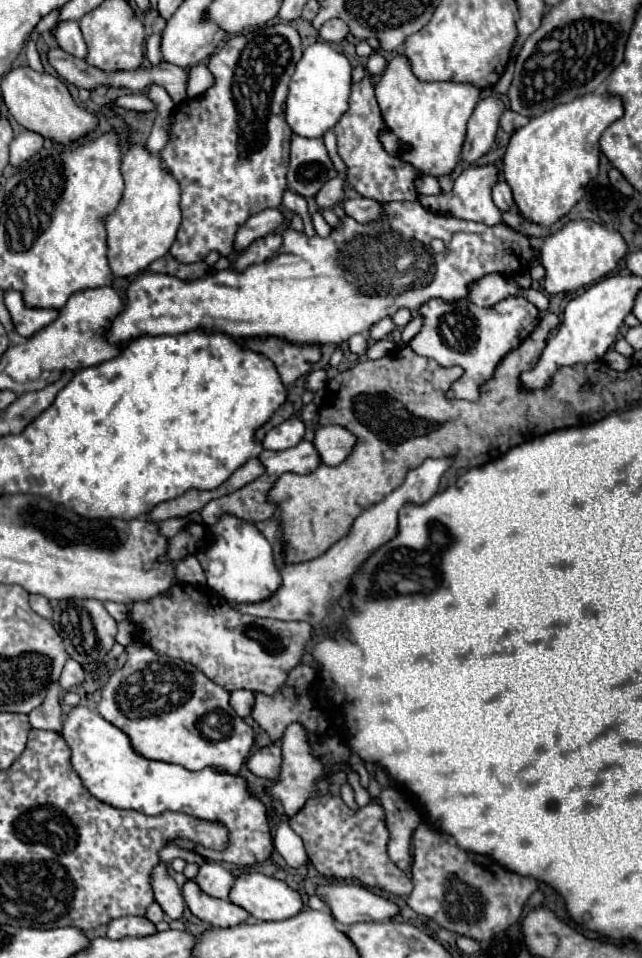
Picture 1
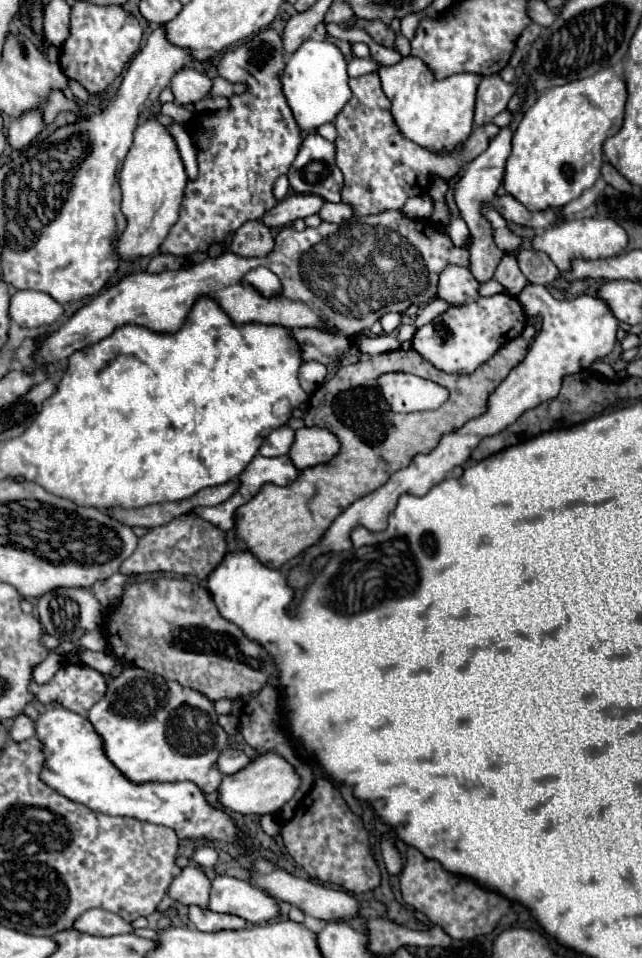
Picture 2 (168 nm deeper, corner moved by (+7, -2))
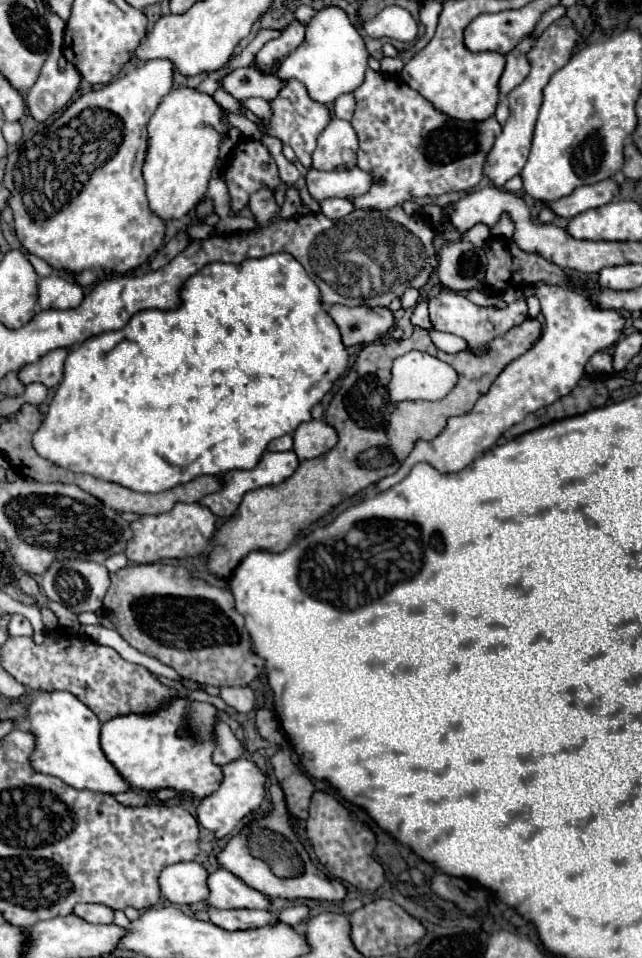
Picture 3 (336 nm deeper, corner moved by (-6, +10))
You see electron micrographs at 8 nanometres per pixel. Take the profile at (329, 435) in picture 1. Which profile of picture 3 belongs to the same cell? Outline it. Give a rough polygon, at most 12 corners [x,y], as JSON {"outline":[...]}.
{"outline":[[322,420],[294,430],[294,452],[310,460],[334,448],[338,436]]}

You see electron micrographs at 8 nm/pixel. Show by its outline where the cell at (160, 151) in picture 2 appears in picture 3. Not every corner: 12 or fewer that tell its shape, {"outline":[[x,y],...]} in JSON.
{"outline":[[182,86],[148,124],[142,168],[162,220],[202,200],[228,130],[210,94]]}

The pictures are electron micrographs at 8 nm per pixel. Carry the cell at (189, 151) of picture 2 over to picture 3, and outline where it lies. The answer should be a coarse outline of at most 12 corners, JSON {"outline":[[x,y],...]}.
{"outline":[[212,178],[206,196],[220,218],[230,214],[224,180]]}

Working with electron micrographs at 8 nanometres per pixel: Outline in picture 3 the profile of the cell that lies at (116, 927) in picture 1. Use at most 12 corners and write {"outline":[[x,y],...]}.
{"outline":[[76,904],[74,914],[90,924],[112,924],[114,910]]}

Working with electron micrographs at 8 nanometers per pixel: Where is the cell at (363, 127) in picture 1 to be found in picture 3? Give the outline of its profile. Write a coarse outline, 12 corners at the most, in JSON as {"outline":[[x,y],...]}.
{"outline":[[398,78],[354,90],[352,200],[388,210],[474,188],[500,124],[462,122]]}

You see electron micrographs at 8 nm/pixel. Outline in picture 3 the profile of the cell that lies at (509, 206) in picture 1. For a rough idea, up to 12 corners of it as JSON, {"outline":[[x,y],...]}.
{"outline":[[602,180],[548,202],[558,216],[600,208],[620,194],[618,184]]}

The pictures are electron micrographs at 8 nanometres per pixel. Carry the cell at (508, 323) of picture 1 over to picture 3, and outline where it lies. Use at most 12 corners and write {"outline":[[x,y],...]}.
{"outline":[[518,288],[506,308],[482,308],[440,292],[428,300],[434,330],[482,348],[522,324],[528,306]]}

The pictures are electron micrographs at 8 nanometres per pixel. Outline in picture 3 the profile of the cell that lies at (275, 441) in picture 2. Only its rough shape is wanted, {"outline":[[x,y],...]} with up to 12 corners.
{"outline":[[280,436],[268,444],[272,452],[292,450],[292,436]]}

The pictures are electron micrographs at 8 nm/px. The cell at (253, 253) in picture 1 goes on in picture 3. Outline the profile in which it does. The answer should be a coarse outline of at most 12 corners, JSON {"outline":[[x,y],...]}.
{"outline":[[260,188],[250,196],[258,228],[278,214],[274,192]]}

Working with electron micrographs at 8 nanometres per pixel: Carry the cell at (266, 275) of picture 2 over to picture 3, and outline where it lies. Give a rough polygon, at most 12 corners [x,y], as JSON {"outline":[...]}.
{"outline":[[292,254],[70,350],[32,444],[136,492],[258,464],[350,356]]}

